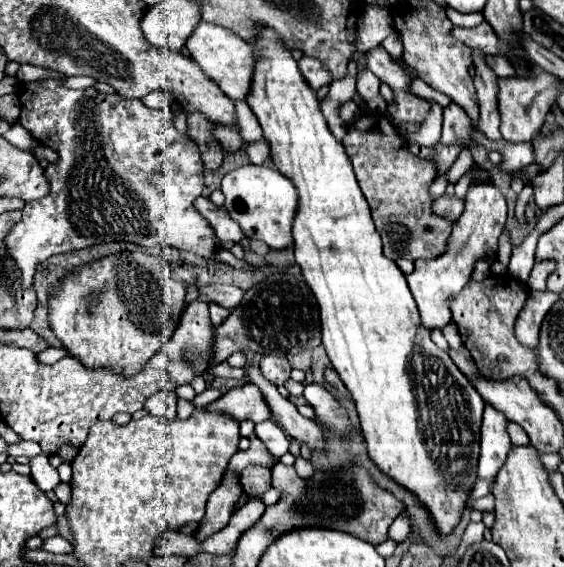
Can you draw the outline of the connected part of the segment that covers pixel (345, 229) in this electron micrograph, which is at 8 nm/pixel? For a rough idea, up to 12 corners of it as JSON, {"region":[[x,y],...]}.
{"region":[[289,47],[245,101],[369,457],[459,523],[485,403],[381,251]]}

